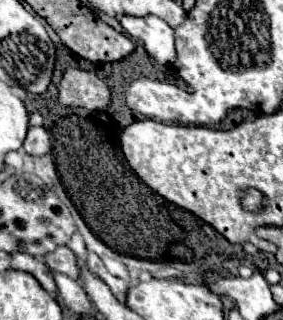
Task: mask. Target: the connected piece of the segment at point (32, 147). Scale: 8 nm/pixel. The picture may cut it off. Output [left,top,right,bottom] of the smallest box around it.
[24,128,52,156]

